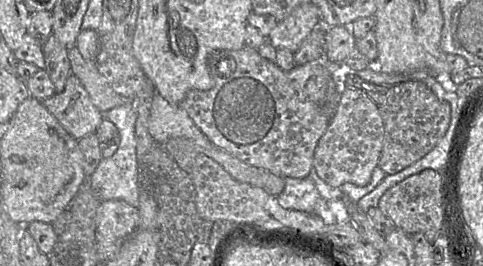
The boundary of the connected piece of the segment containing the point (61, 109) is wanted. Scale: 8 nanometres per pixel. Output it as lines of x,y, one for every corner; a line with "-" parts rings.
70,74
64,90
41,101
63,128
76,140
94,134
103,118
79,79

